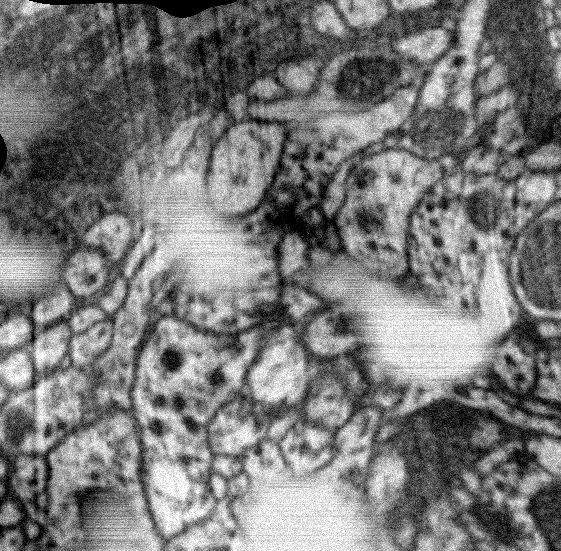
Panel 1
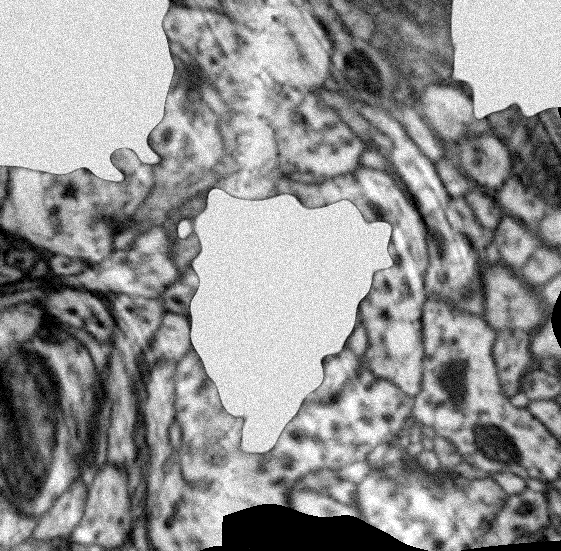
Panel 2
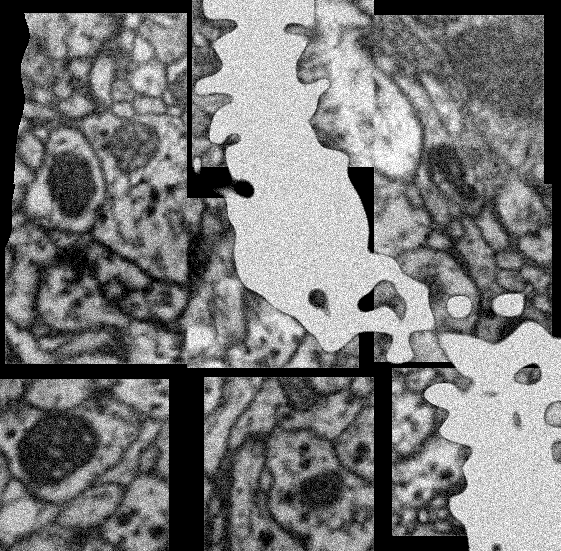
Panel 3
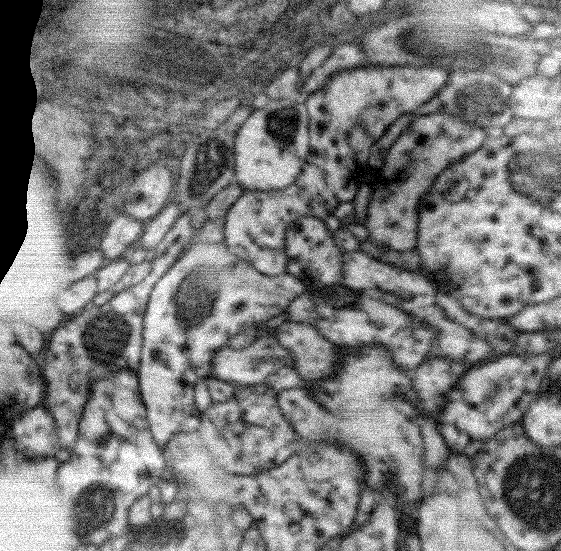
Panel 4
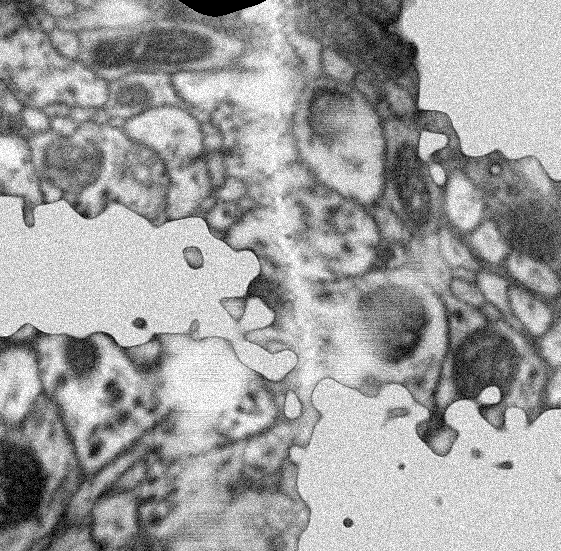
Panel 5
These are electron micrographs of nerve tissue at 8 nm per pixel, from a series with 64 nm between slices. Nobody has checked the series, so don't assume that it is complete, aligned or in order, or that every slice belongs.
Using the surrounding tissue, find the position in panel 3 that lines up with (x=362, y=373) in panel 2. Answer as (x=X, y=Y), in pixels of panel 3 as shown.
(x=431, y=423)

